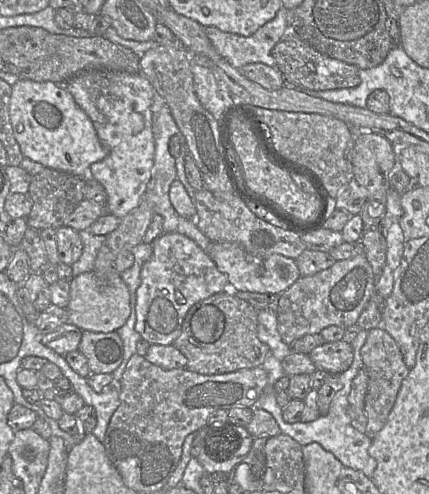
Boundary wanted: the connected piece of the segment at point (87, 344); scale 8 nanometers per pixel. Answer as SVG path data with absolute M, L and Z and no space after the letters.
M83 331L78 350L86 357L91 374L112 374L123 361L123 341L116 331Z

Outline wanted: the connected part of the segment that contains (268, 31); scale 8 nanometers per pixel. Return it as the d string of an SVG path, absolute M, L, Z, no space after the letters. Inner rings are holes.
M282 6L272 20L248 37L223 32L211 26L205 27L204 30L214 48L234 68L239 70L249 63L263 63L276 68L271 51L289 33L287 11Z

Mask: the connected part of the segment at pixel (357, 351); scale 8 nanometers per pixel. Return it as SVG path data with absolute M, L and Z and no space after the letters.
M361 329L353 342L351 342L354 351L353 362L345 372L340 374L341 389L338 390L333 398L329 411L326 415L319 416L318 419L309 423L287 423L284 421L283 410L277 404L274 385L285 375L285 373L282 368L282 361L277 360L272 354L269 354L262 366L268 375L267 390L262 394L255 408L260 408L273 416L281 430L280 434L290 436L301 446L306 446L311 443L318 443L326 451L331 452L345 467L361 471L367 477L372 478L377 466L376 460L370 456L368 451L369 447L371 446L372 439L367 437L364 433L360 433L352 426L351 422L353 418L349 413L348 402L352 381L359 370L363 368L361 349L365 343L367 335L368 331Z

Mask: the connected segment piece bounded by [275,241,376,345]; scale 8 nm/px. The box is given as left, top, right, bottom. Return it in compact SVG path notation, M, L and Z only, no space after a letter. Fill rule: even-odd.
M360 241L354 243L354 245L356 245L356 254L352 258L335 261L331 267L315 275L300 277L286 291L275 298L278 332L284 343L292 345L305 335L320 334L328 326L334 325L347 328L348 326L357 324L361 312L367 303L373 299L373 294L376 290L374 273Z

